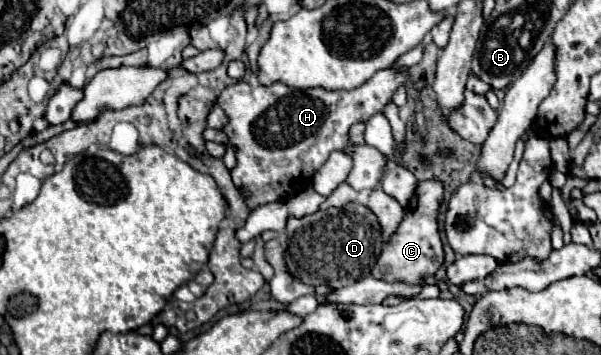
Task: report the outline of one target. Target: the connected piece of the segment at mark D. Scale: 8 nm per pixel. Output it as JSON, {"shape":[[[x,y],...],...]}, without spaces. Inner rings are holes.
{"shape":[[[356,201],[344,205],[342,209],[330,207],[326,211],[316,211],[304,217],[288,217],[286,233],[286,269],[294,279],[302,281],[304,285],[346,287],[370,275],[384,249],[382,227],[378,225],[378,217],[370,213],[368,205],[360,205]]]}

